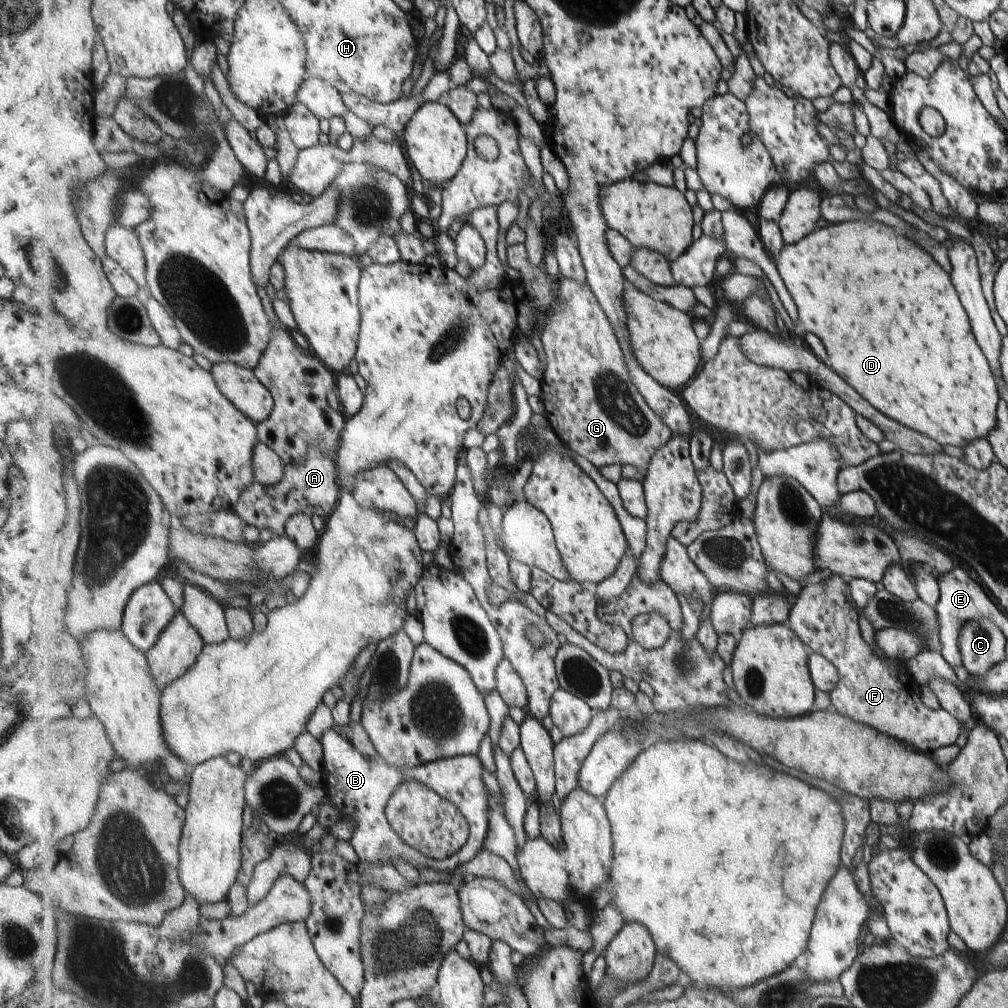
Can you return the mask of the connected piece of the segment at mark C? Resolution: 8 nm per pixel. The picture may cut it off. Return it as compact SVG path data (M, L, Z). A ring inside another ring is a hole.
M978 618L960 626L957 644L962 666L976 677L1004 659L1007 637L992 620Z

